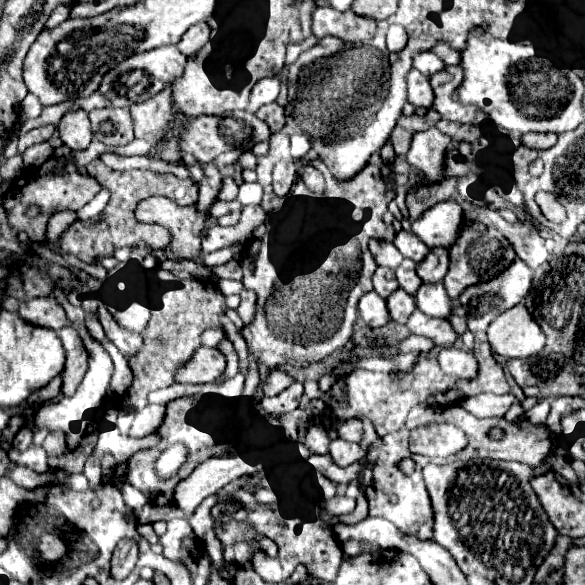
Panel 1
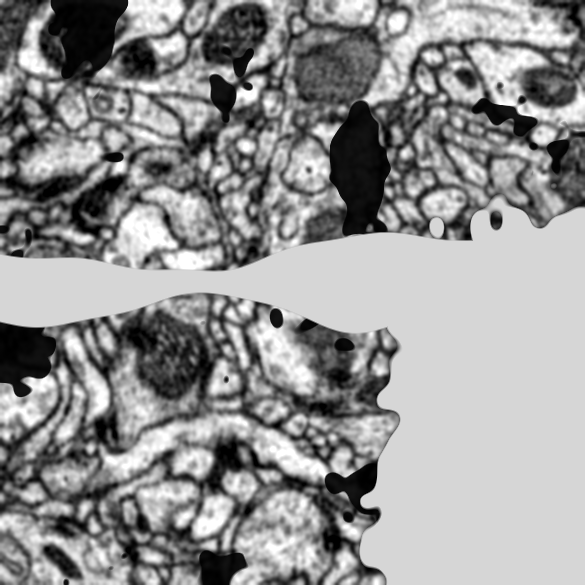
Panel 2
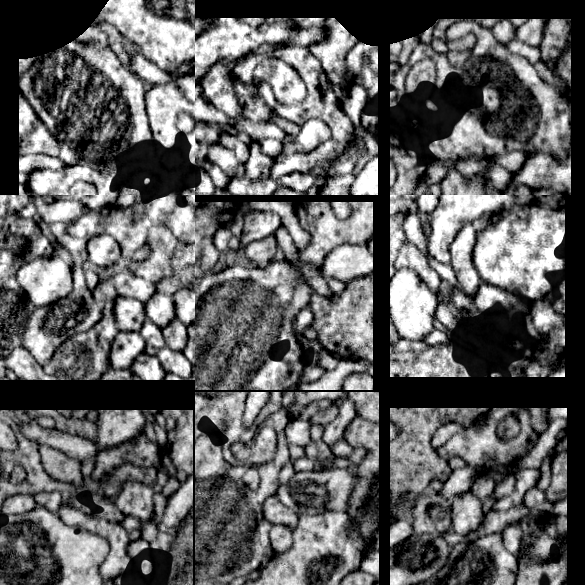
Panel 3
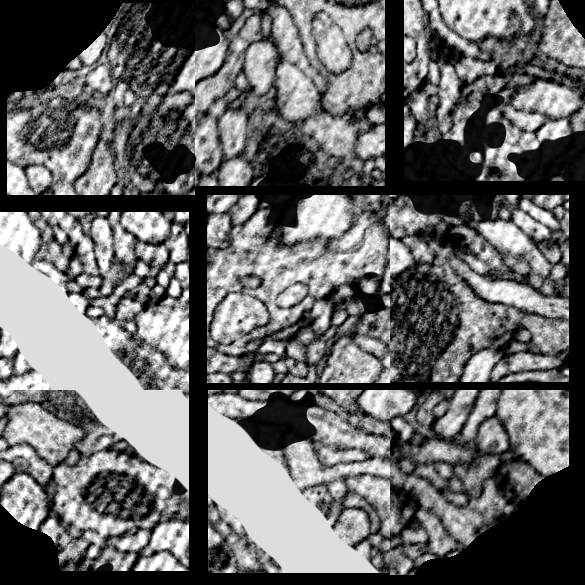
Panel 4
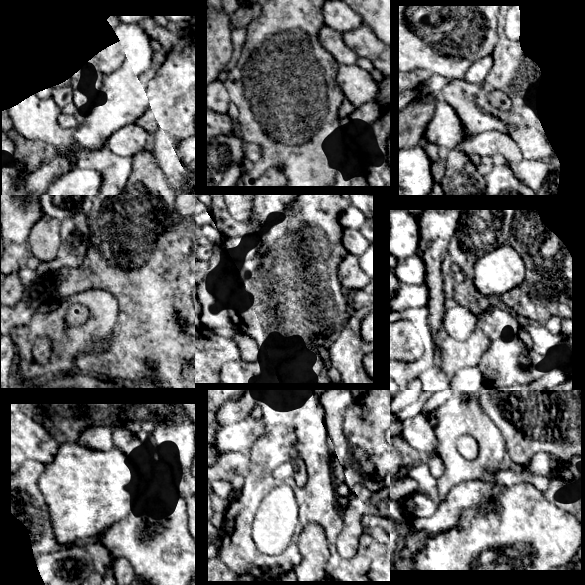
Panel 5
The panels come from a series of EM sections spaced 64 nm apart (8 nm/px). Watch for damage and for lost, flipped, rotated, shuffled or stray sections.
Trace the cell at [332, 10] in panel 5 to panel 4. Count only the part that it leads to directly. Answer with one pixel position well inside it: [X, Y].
[3, 368]

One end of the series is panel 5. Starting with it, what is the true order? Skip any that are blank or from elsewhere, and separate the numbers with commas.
5, 3, 1, 2, 4

